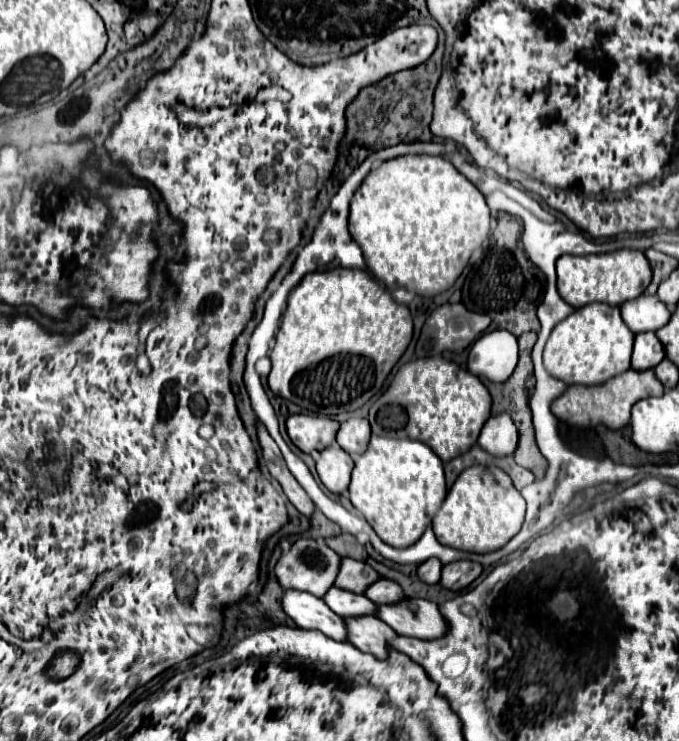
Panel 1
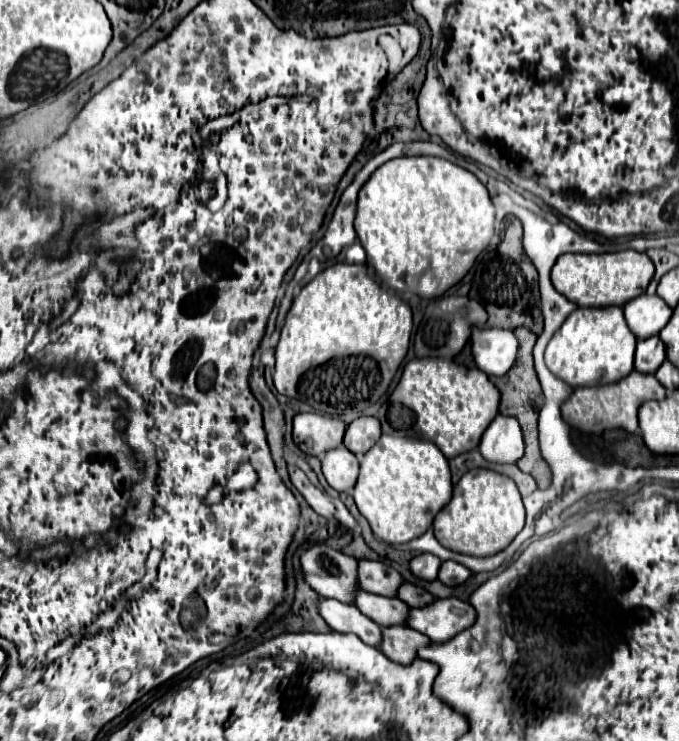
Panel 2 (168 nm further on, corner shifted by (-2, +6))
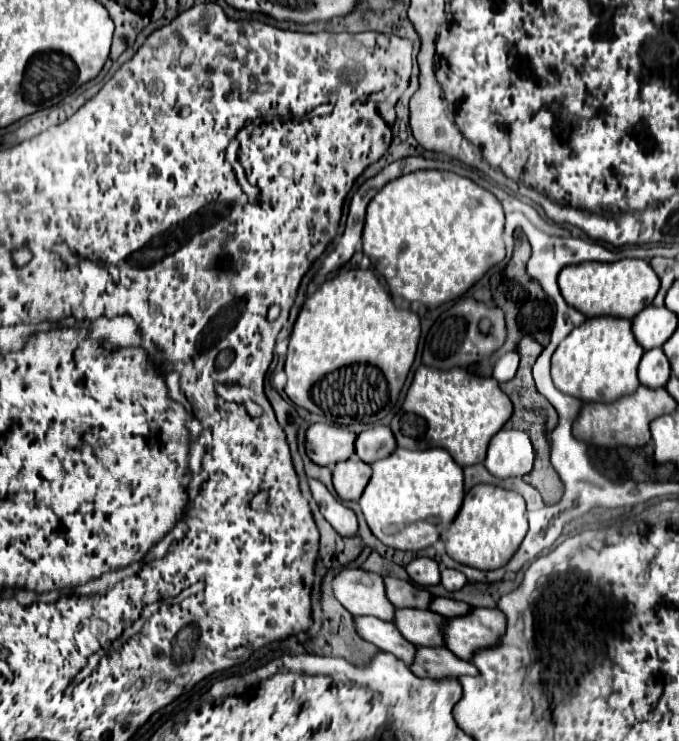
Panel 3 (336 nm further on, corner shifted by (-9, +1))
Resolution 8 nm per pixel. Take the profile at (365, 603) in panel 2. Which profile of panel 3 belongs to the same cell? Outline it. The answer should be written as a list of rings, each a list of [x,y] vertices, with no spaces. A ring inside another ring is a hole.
[[[396,609],[398,631],[416,647],[444,647],[444,617],[434,611]]]

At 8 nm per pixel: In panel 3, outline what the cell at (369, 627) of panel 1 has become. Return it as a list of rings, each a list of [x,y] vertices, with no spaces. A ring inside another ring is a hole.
[[[418,647],[412,673],[428,679],[456,679],[462,675],[478,675],[478,669],[446,647]]]

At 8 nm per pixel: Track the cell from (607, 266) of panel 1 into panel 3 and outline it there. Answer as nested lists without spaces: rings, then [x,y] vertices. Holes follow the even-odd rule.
[[[622,259],[616,263],[582,263],[582,265],[568,265],[558,275],[558,287],[564,295],[564,301],[584,313],[586,317],[610,315],[620,319],[636,317],[644,307],[652,305],[656,297],[660,281],[652,271],[650,263],[644,259]]]

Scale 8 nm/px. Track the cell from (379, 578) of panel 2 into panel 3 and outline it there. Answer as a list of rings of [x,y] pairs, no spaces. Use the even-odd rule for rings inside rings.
[[[386,577],[384,583],[386,583],[386,595],[396,609],[404,609],[404,607],[428,609],[430,601],[432,601],[432,595],[430,595],[428,589],[414,585],[410,581]]]

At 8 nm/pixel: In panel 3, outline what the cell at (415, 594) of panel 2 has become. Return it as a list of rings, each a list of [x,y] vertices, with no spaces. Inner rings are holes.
[[[436,597],[432,601],[432,607],[430,607],[434,613],[440,613],[442,617],[446,619],[452,619],[452,617],[460,617],[460,615],[466,615],[470,613],[470,605],[468,603],[462,603],[462,601],[454,601],[454,599],[442,599],[442,597]]]

